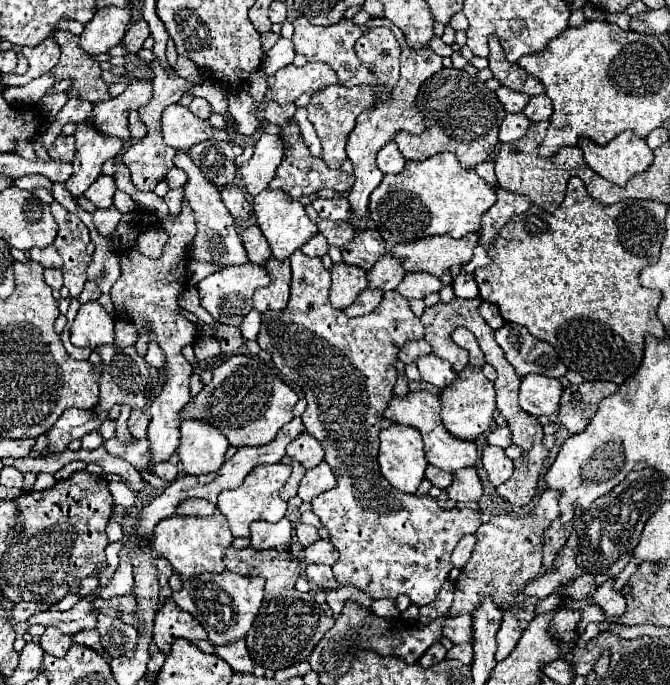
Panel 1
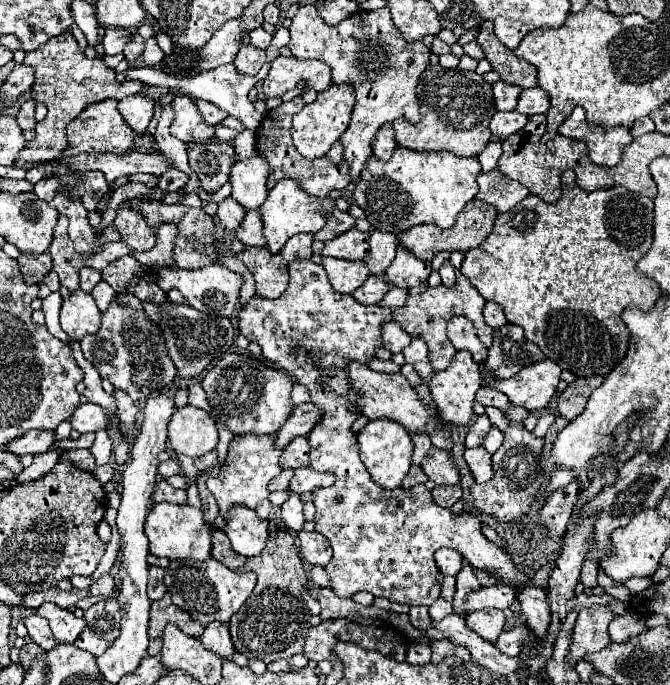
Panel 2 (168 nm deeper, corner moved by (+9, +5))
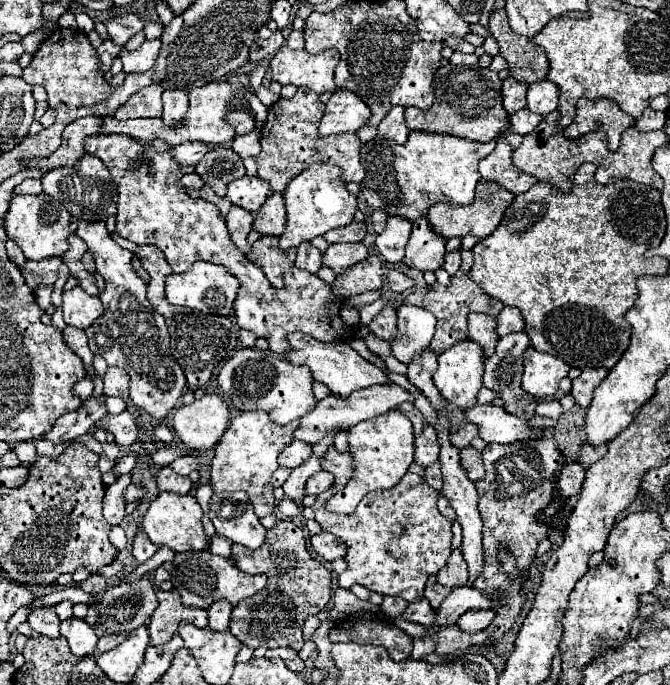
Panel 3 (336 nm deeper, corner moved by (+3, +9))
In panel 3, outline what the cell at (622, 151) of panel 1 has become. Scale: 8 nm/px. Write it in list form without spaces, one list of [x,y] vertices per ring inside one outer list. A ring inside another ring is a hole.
[[[580,99],[576,103],[576,117],[570,127],[564,129],[564,137],[576,139],[590,131],[604,131],[608,139],[608,149],[616,151],[620,145],[620,137],[626,129],[634,125],[634,119],[626,115],[614,101],[598,99],[586,101]]]

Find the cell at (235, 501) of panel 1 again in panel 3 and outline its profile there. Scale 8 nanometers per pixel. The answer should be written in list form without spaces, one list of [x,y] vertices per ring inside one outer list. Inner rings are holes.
[[[240,413],[216,445],[216,455],[210,465],[212,467],[210,483],[214,487],[214,493],[244,491],[248,493],[258,517],[270,515],[276,507],[274,495],[272,495],[274,487],[270,483],[270,477],[280,467],[278,455],[286,445],[292,443],[294,429],[296,429],[296,423],[276,425],[266,417],[266,413]]]

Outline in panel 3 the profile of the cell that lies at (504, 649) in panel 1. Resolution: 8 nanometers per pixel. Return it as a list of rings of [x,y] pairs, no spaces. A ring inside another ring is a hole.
[[[470,609],[466,615],[462,615],[456,625],[464,631],[464,633],[480,633],[486,631],[492,621],[496,617],[496,611],[490,609]]]

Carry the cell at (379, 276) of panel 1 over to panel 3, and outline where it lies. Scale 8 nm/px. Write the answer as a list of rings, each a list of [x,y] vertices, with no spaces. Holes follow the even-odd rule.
[[[390,217],[386,221],[384,231],[376,237],[376,247],[388,263],[400,263],[402,261],[404,245],[410,237],[410,229],[412,229],[412,223],[402,221],[400,217]]]

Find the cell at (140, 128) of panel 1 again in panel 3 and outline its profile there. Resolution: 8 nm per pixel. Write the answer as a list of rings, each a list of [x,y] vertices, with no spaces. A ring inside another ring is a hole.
[[[148,85],[146,89],[140,89],[130,97],[118,111],[114,113],[116,119],[132,119],[132,117],[160,117],[162,115],[162,87],[160,85]]]

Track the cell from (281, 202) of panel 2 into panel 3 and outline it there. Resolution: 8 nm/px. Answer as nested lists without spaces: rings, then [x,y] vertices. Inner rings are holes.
[[[314,163],[286,185],[282,193],[286,205],[286,229],[280,237],[282,251],[298,247],[302,241],[312,241],[314,237],[324,235],[334,227],[342,227],[354,219],[356,197],[346,191],[340,175],[342,173],[334,165]]]

